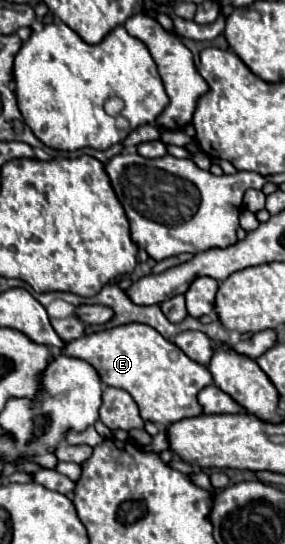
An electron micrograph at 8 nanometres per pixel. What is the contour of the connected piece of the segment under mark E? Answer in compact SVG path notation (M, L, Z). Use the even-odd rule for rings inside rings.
M126 323L92 335L82 335L66 343L60 351L62 355L88 361L100 375L102 383L128 391L140 407L140 417L160 427L168 427L186 417L198 417L202 407L196 395L212 383L208 367L186 357L182 349L144 323Z

